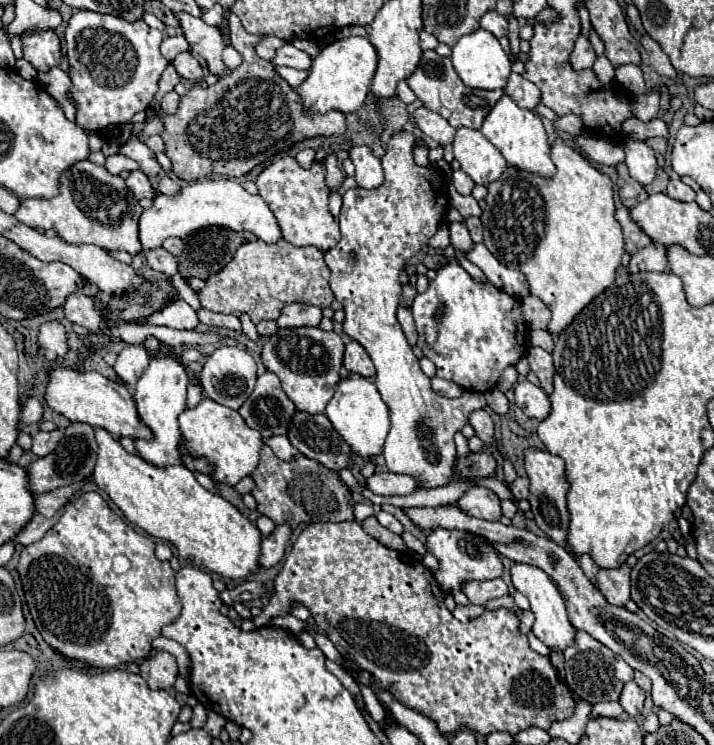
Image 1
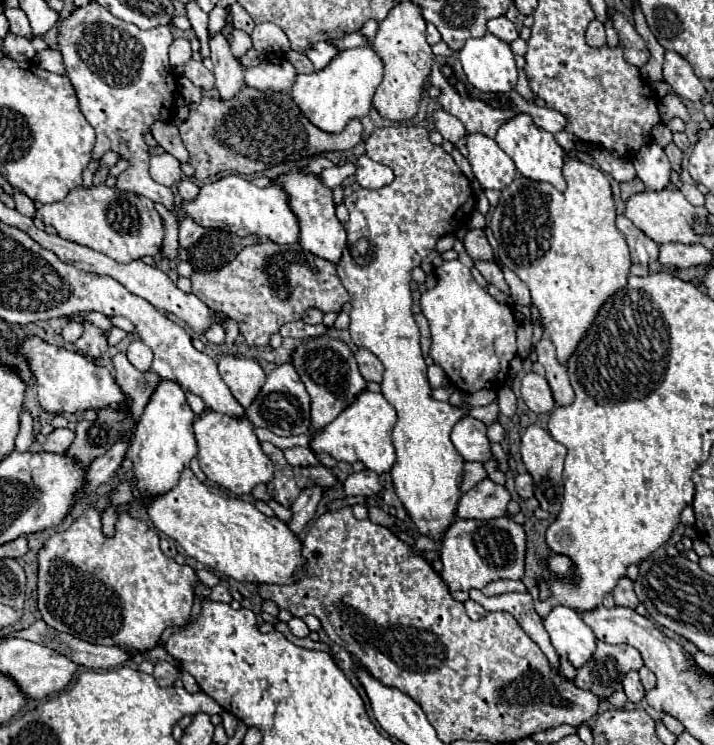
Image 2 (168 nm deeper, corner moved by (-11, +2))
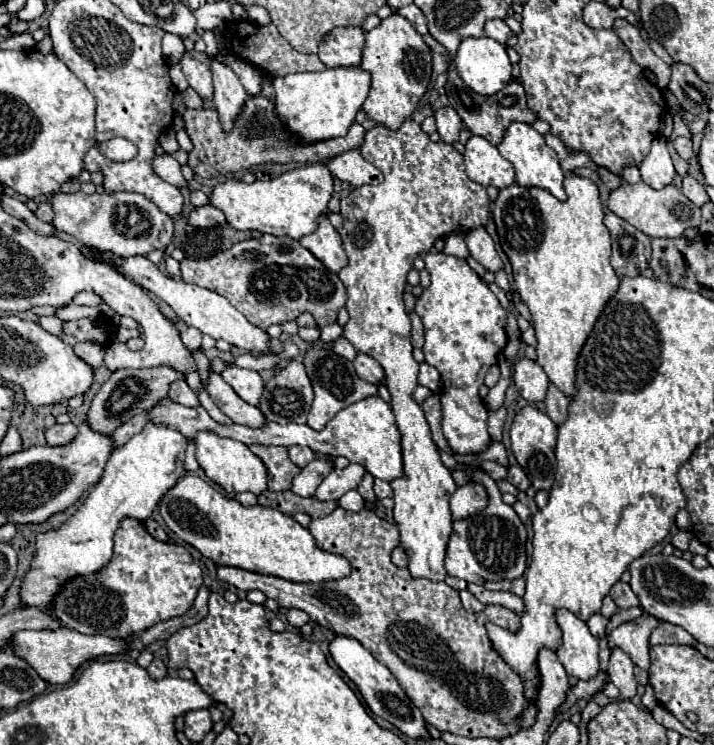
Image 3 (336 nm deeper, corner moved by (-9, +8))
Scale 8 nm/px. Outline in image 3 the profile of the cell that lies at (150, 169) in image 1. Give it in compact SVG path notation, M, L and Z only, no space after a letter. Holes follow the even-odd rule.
M165 154L165 156L155 156L155 160L153 160L153 170L155 170L163 180L167 180L169 184L173 184L173 186L177 186L177 188L185 188L185 186L187 186L187 180L185 180L183 174L181 174L181 164L179 164L175 158L171 158L169 154Z

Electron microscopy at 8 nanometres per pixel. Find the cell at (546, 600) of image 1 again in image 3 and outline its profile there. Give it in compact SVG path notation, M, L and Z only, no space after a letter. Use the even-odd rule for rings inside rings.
M559 610L559 626L563 630L563 646L557 656L569 676L589 680L599 672L599 642L591 636L587 624L569 610Z

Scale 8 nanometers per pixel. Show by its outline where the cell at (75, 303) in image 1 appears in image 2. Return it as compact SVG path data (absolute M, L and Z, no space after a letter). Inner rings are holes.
M83 320L83 326L85 326L85 334L75 342L75 346L77 346L85 356L89 356L91 360L95 360L95 358L99 358L99 356L109 348L109 344L107 344L107 334L105 334L101 328L97 328L95 324L87 322L87 320Z

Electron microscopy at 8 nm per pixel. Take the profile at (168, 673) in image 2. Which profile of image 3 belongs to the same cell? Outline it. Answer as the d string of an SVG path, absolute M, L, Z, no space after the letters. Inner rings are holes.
M155 658L155 660L147 666L147 672L149 672L151 678L157 678L157 680L167 676L167 668L165 668L165 664L163 664L159 658Z

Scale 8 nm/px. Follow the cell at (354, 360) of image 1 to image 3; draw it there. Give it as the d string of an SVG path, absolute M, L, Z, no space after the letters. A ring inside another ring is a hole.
M357 354L357 358L353 360L353 366L355 366L357 376L369 384L379 384L381 378L385 376L381 364L367 354Z

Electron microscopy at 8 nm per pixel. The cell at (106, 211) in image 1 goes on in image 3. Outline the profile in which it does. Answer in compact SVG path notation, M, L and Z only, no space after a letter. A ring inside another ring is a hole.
M135 192L119 194L55 194L51 198L55 210L53 226L79 242L97 248L101 252L111 252L119 258L147 256L151 250L165 250L173 238L173 220L163 214L151 200Z

